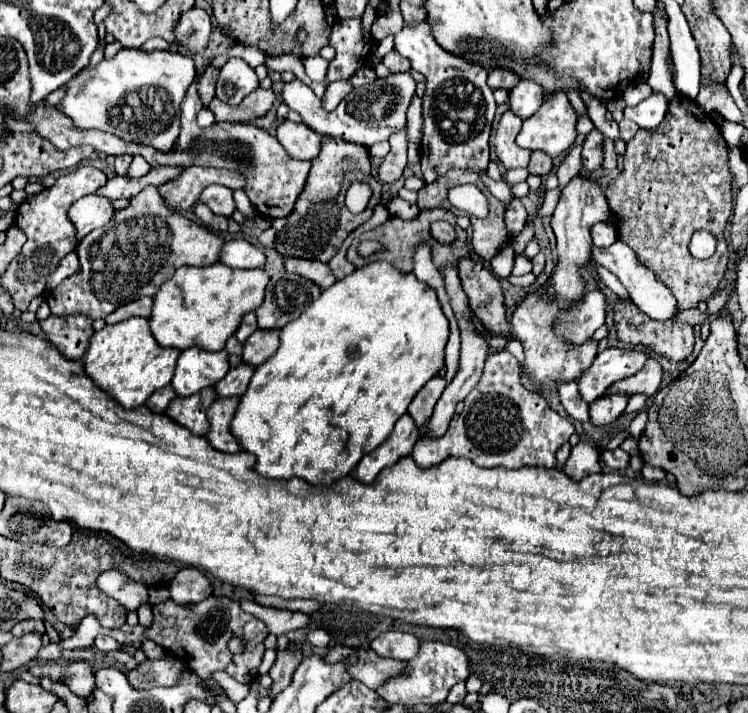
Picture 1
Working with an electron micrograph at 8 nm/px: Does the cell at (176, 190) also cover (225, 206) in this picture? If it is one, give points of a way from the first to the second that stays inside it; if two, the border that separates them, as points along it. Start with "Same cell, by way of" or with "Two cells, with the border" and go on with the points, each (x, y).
Two cells, with the border (197, 203), (197, 197), (200, 197), (202, 190), (209, 185), (222, 185), (233, 191)

